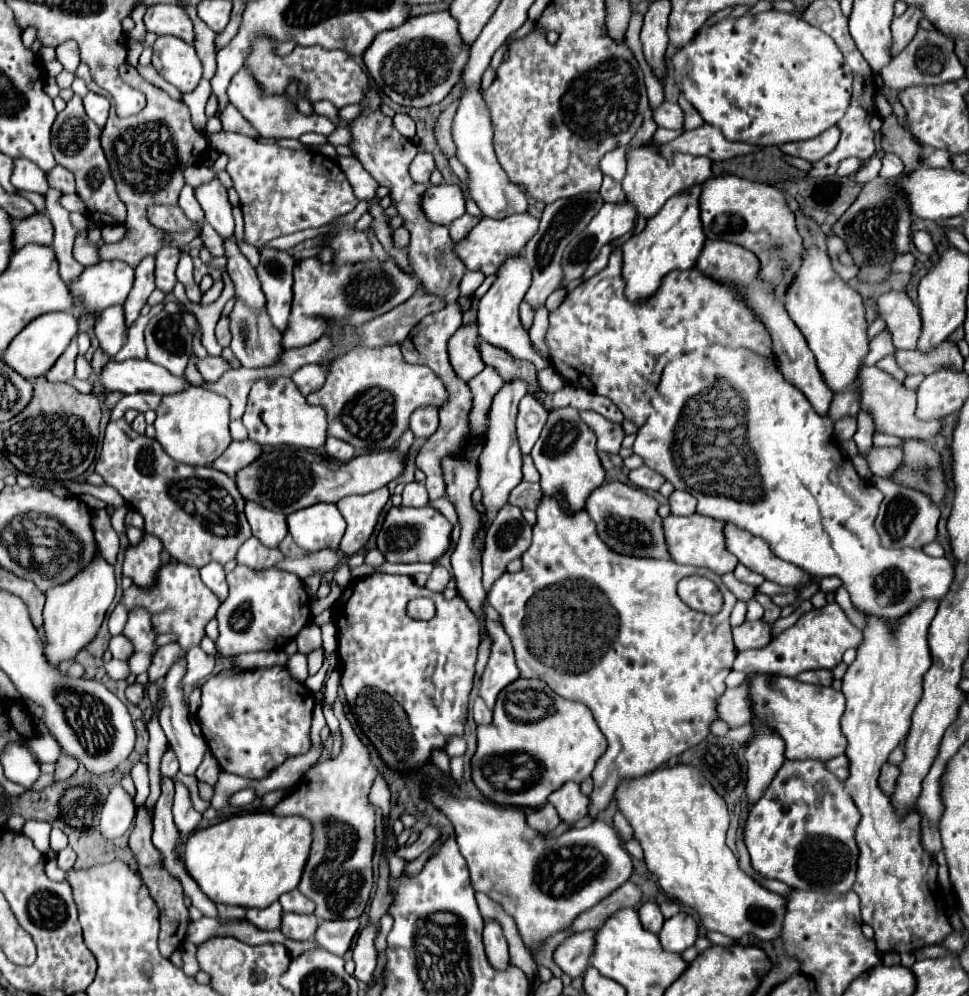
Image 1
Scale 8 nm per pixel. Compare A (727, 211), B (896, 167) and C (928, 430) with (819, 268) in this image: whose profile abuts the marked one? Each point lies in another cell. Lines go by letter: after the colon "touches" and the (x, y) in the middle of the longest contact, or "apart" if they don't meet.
A: touches (796, 275)
B: apart
C: touches (857, 373)

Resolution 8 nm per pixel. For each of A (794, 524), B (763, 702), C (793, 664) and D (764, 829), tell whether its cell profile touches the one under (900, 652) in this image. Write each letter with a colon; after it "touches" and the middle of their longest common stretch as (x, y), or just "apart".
A: touches (903, 614)
B: touches (845, 736)
C: touches (861, 640)
D: touches (854, 831)

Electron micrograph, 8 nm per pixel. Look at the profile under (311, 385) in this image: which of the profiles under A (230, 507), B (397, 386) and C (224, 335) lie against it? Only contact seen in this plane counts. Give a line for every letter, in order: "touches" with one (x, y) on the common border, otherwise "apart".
A: apart
B: touches (322, 385)
C: apart

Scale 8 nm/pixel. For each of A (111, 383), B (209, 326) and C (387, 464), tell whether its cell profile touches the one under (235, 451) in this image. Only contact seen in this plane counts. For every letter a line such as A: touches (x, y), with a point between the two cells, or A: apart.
A: apart
B: apart
C: touches (249, 462)

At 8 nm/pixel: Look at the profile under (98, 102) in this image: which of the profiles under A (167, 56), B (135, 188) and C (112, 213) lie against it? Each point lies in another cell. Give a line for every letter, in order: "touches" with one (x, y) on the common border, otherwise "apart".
A: apart
B: touches (106, 119)
C: touches (88, 115)

